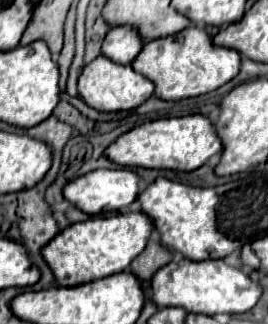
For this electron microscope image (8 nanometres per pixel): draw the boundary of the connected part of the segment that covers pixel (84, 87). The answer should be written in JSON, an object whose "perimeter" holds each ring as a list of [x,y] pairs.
{"perimeter":[[[97,56],[93,62],[85,64],[77,78],[77,90],[81,100],[99,112],[133,110],[153,96],[153,84],[145,76],[137,74],[131,66],[119,66],[105,56]]]}

